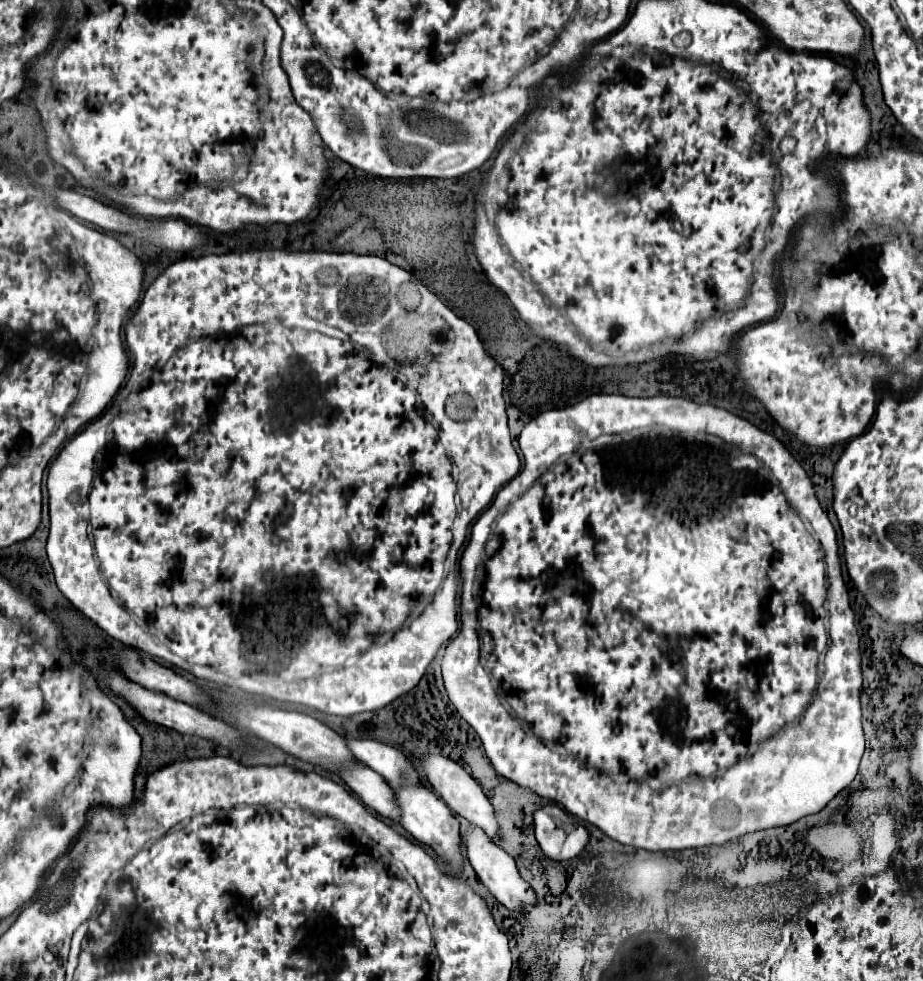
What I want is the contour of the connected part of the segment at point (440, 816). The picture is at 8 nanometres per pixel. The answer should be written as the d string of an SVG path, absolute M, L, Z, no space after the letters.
M405 785L397 789L397 803L403 811L401 825L423 845L429 845L437 857L447 861L453 869L461 867L463 855L461 855L461 835L459 835L459 821L451 813L451 809L427 787L421 785Z

